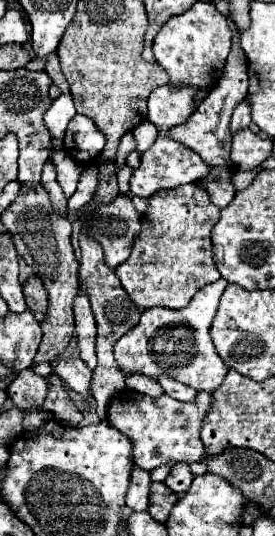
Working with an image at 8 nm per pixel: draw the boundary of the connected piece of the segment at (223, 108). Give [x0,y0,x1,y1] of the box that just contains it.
[171,29,247,207]

